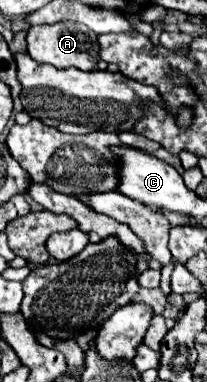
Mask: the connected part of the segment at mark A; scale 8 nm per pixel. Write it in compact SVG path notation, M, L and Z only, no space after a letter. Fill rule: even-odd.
M64 21L54 25L34 25L28 29L28 55L38 63L48 63L54 67L78 67L82 71L94 71L98 63L98 35L86 25Z

